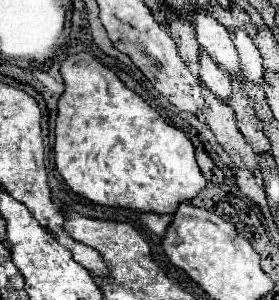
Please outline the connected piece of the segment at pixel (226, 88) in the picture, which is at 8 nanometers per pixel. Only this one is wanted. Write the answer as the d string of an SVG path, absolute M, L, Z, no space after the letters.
M200 55L200 69L198 75L202 79L202 83L218 97L218 99L226 99L230 101L232 97L232 83L230 83L230 75L228 71L224 71L220 65L216 65L208 55Z

